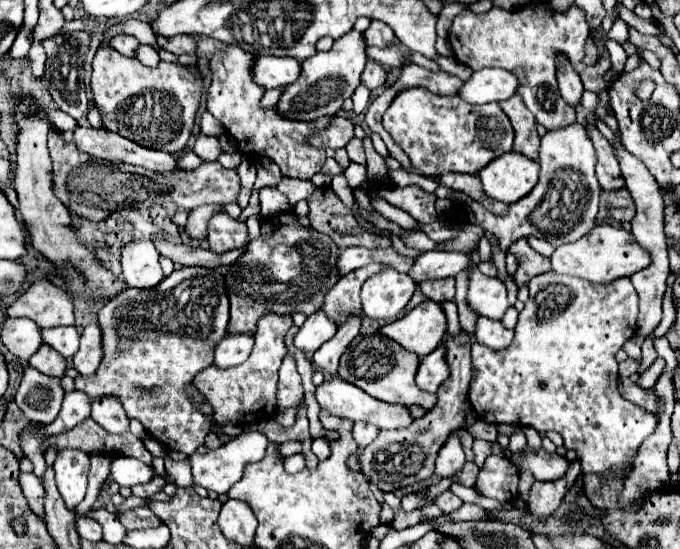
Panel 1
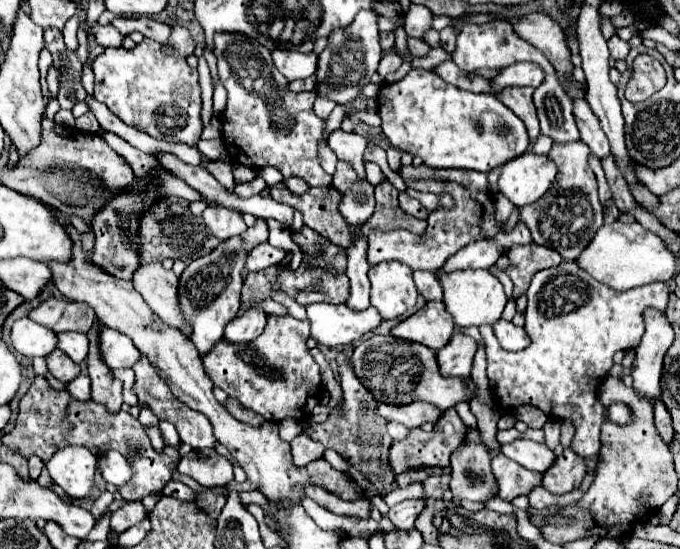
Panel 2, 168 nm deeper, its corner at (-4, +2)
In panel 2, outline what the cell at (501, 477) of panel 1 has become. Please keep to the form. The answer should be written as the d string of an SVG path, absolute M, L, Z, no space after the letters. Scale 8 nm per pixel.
M504 454L492 458L492 472L498 480L498 496L506 502L514 500L516 496L528 494L532 486L540 484L542 480L540 472L530 472L520 464L516 464L514 460L506 458Z

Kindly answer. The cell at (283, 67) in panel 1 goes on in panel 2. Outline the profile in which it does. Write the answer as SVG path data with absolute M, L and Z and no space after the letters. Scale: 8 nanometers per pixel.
M274 50L272 52L274 64L280 70L280 74L286 80L298 80L298 78L308 78L316 72L316 62L318 56L312 54L300 54L300 52L286 52L286 50Z

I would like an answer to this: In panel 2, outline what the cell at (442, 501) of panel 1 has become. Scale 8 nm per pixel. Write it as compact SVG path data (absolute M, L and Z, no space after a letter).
M464 442L452 454L450 492L456 500L484 502L496 494L496 480L490 470L490 452L482 444Z

